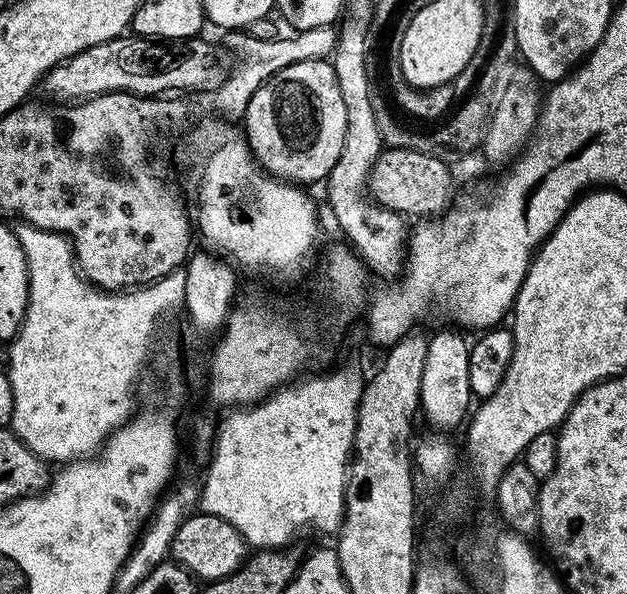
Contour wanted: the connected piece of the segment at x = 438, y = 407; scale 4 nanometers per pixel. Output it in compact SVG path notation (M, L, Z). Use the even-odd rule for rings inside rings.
M432 332L428 338L428 349L426 350L426 366L422 366L422 390L420 391L420 412L430 423L433 429L444 430L440 428L456 428L465 423L470 409L474 404L474 397L470 390L470 354L468 353L470 344L466 339L459 336L456 332Z

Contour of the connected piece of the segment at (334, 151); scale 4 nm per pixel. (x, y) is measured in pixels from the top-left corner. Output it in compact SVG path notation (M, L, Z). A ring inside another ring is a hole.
M322 59L278 70L250 98L242 123L248 149L265 172L300 186L323 181L338 162L346 138L346 102L342 102L335 67Z

